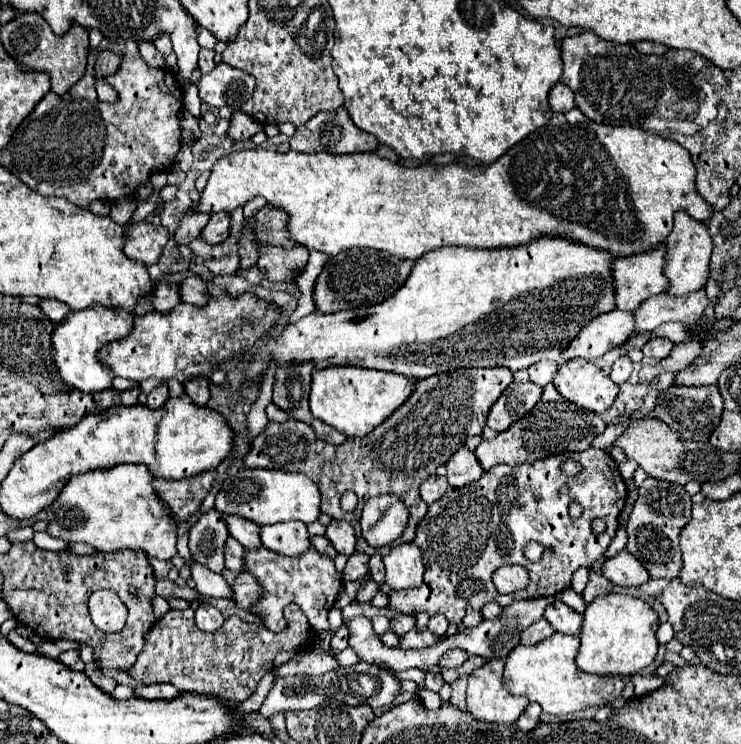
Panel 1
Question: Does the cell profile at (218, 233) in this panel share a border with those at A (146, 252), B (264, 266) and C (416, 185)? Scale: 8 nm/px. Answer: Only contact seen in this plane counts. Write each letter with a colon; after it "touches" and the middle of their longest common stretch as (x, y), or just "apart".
A: apart
B: apart
C: touches (220, 212)

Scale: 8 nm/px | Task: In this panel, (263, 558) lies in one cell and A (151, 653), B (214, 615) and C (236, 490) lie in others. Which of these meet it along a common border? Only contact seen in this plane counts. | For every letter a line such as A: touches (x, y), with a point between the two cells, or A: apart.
A: touches (286, 620)
B: apart
C: apart

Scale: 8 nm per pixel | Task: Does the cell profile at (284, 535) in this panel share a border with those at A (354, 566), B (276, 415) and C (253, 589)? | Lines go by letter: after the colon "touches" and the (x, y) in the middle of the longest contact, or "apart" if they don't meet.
A: apart
B: apart
C: apart

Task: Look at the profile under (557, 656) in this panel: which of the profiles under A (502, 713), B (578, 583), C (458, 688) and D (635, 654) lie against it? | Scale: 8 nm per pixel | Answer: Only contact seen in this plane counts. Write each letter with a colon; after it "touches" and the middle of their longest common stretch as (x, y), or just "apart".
A: touches (507, 689)
B: apart
C: apart
D: touches (589, 672)

